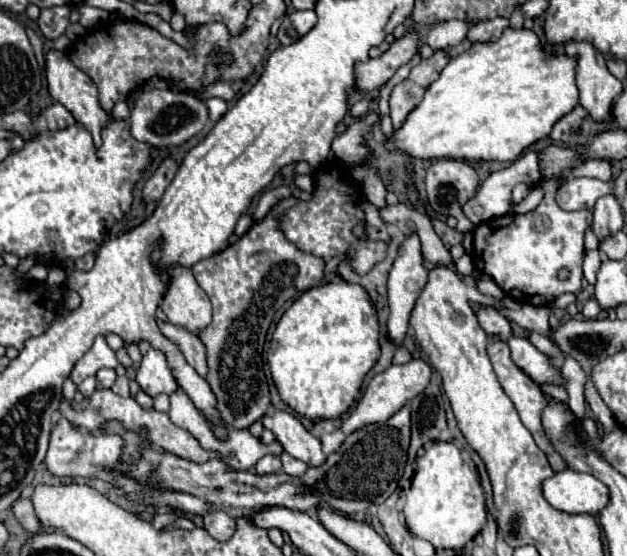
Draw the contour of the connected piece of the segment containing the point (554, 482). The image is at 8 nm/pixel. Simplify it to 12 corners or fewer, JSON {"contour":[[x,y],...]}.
{"contour":[[565,469],[543,481],[565,513],[599,515],[609,489],[591,473]]}

